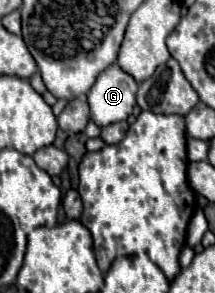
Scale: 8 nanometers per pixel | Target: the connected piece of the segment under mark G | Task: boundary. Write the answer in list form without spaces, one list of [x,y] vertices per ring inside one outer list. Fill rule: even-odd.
[[[118,64],[108,66],[88,92],[90,118],[98,126],[126,120],[136,104],[138,82]]]

